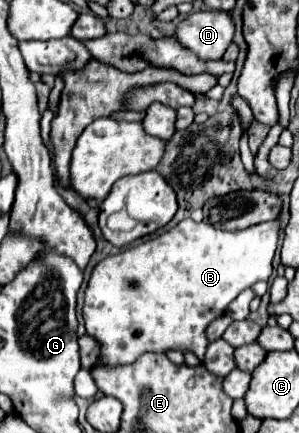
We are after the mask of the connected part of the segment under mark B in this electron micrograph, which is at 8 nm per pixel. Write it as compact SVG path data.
M189 217L154 240L146 240L120 254L104 258L90 276L82 310L86 332L102 344L102 358L98 364L130 364L142 352L166 352L170 348L182 352L192 350L202 360L208 346L204 334L206 326L222 316L226 306L242 290L260 280L268 280L279 230L280 222L277 219L250 226L246 230L220 232L206 222L196 224Z

